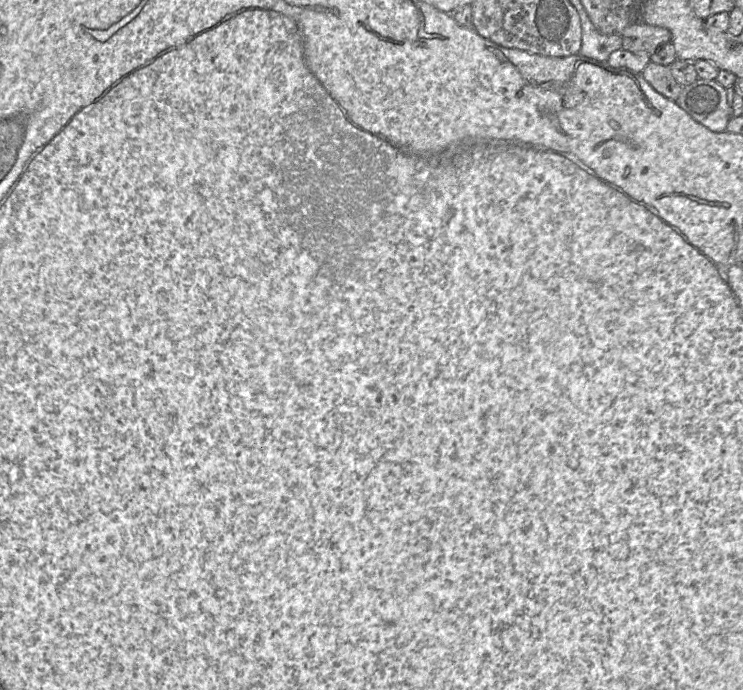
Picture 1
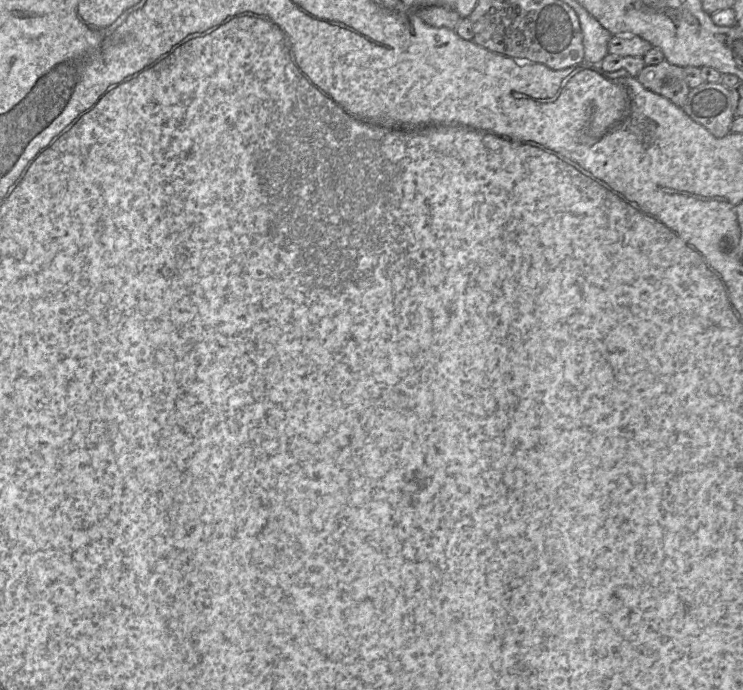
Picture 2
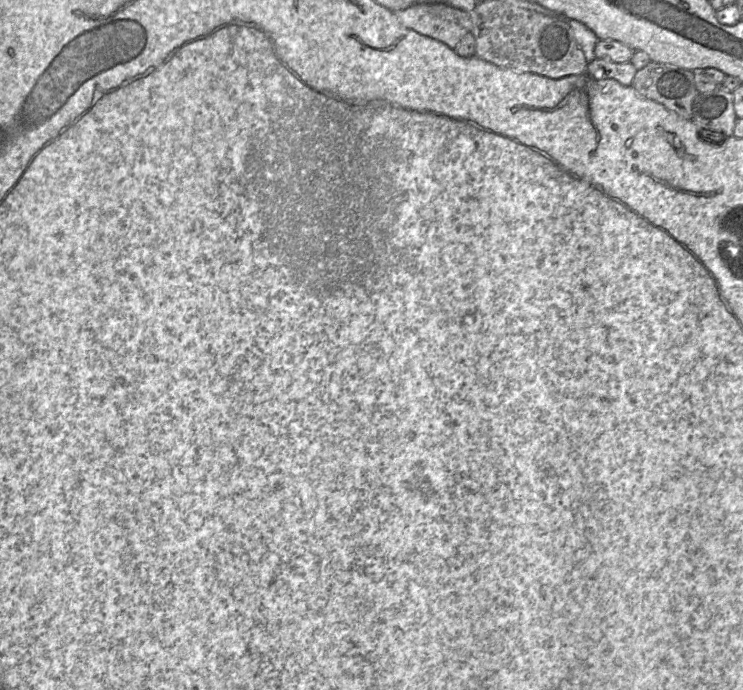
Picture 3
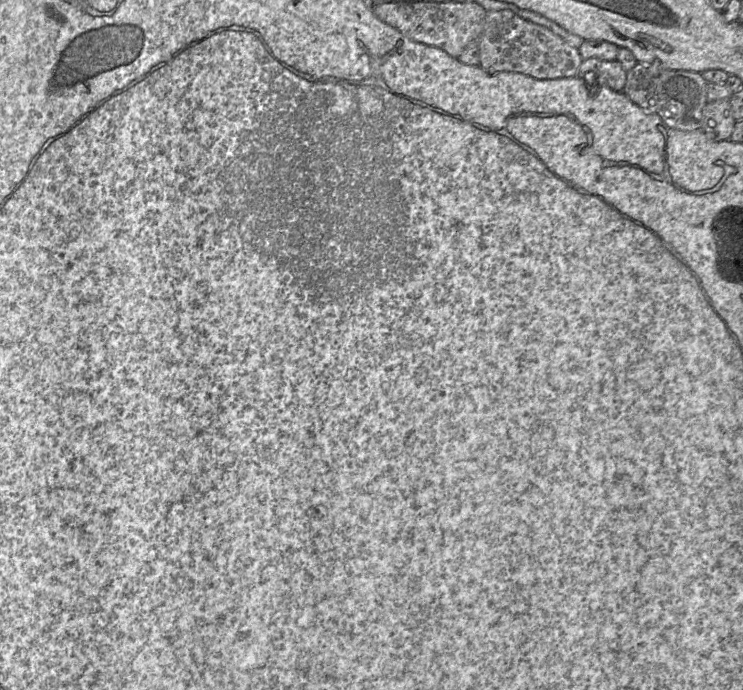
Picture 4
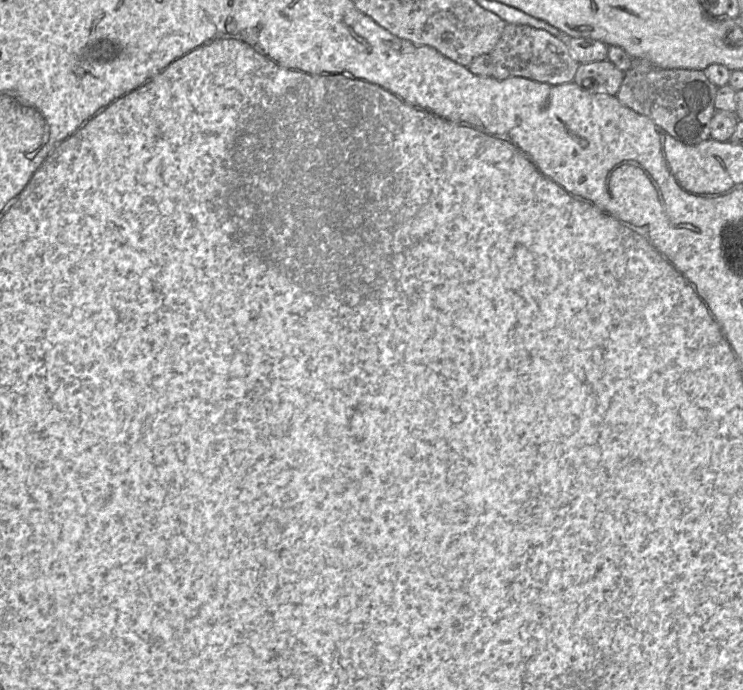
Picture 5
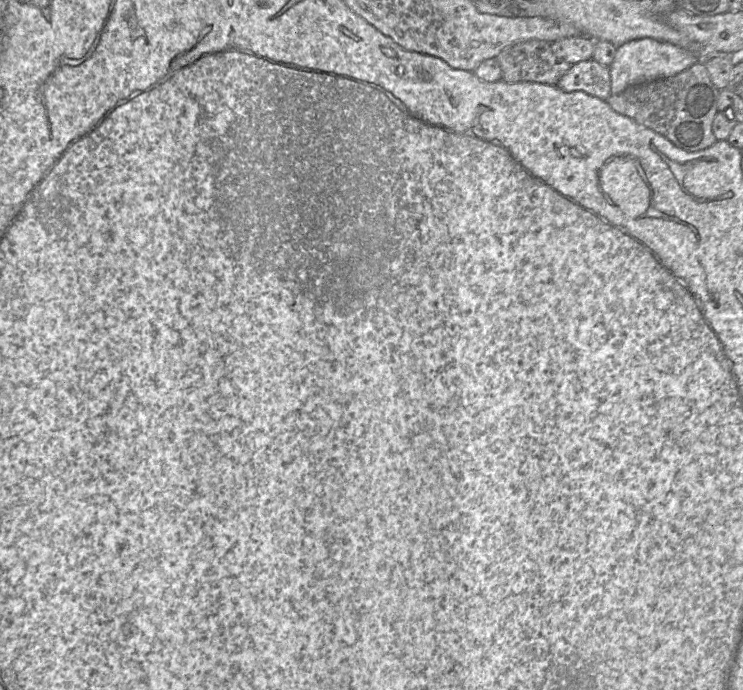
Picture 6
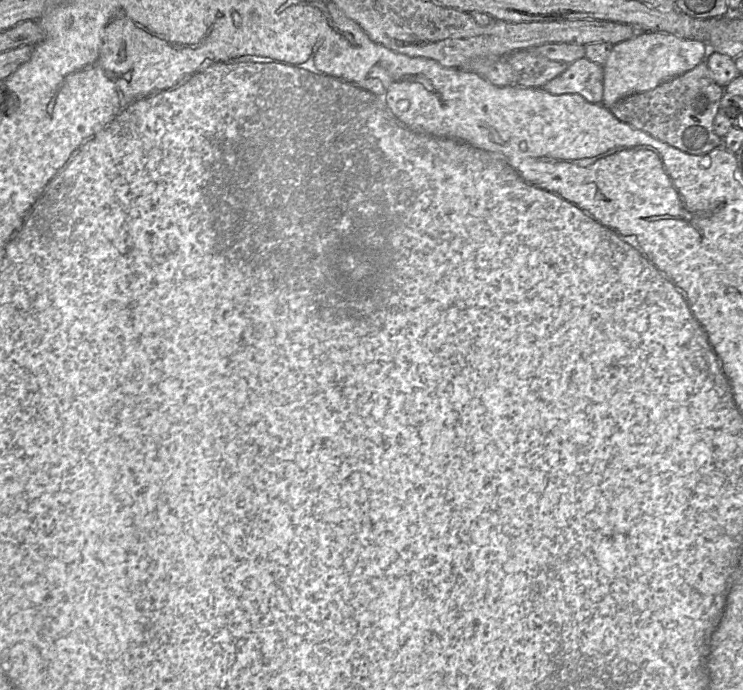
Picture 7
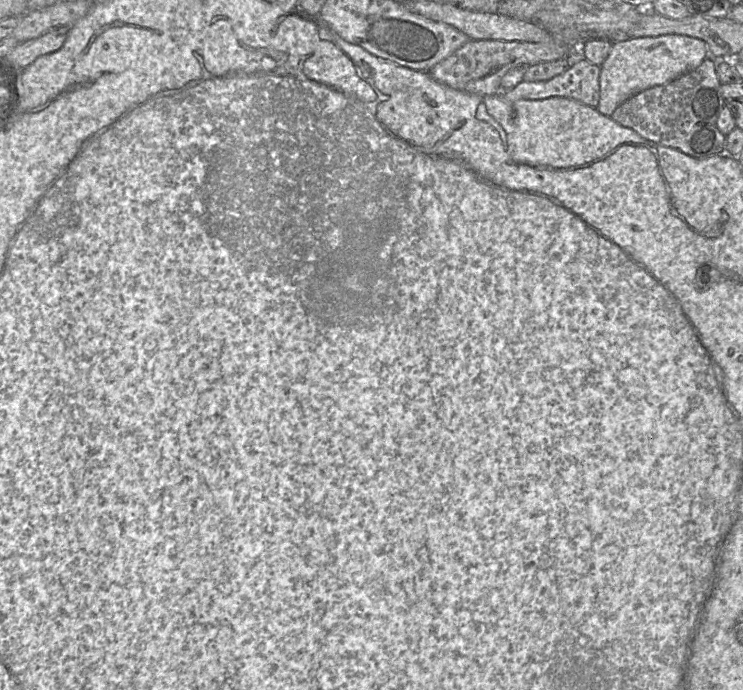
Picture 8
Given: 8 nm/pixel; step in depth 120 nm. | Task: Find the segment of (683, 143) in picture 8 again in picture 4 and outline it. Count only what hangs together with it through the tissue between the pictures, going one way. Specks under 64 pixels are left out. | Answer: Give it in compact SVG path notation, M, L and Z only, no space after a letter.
M637 63L627 72L622 93L640 108L659 115L669 127L689 132L702 127L703 109L707 104L707 83L702 73Z

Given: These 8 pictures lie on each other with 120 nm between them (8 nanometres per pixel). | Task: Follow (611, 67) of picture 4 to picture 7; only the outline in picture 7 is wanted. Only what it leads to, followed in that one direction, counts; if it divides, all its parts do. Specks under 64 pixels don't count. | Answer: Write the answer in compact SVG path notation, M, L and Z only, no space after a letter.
M584 57L569 64L561 75L547 82L542 88L536 89L543 89L553 95L579 95L589 103L601 104L603 98L603 66Z

